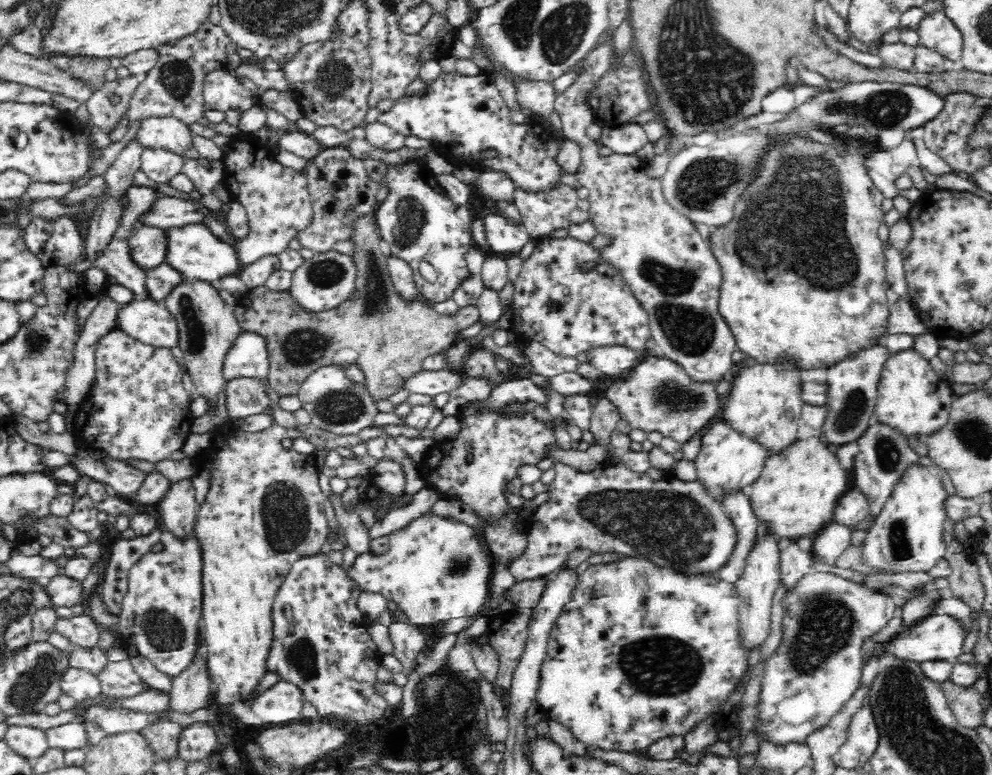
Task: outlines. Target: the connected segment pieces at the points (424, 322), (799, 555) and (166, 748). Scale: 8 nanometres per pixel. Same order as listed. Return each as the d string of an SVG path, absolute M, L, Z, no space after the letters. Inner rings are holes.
M374 212L358 215L351 224L352 259L356 269L355 292L335 309L324 312L306 312L300 308L287 291L274 291L265 285L249 289L246 294L237 298L233 307L241 332L257 334L265 342L268 357L268 372L266 378L272 388L282 396L297 394L302 381L317 368L327 364L342 365L347 368L356 364L364 372L364 383L368 391L377 401L386 399L401 388L402 383L412 374L421 369L424 358L430 355L444 353L457 340L458 333L476 324L479 310L474 306L460 308L450 316L438 313L431 304L424 302L406 302L393 289L387 262L391 254L384 254L380 246L381 236L376 224Z
M788 542L782 545L779 552L780 584L790 592L798 584L798 580L812 569L812 551L803 551L798 542Z
M157 721L140 732L147 738L157 759L178 757L182 728L173 721Z

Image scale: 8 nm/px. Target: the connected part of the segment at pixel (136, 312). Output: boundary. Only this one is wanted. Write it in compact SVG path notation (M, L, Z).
M151 298L132 300L117 310L117 329L130 338L160 348L177 346L176 319L161 303Z

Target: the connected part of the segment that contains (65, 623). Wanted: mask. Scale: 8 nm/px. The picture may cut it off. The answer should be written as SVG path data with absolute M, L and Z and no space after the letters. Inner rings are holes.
M89 615L76 616L70 620L59 618L55 630L67 637L71 644L81 647L96 647L100 640L101 628Z

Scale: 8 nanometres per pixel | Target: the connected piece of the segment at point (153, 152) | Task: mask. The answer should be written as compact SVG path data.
M145 148L141 154L140 170L158 184L166 184L180 174L186 157L161 148Z

